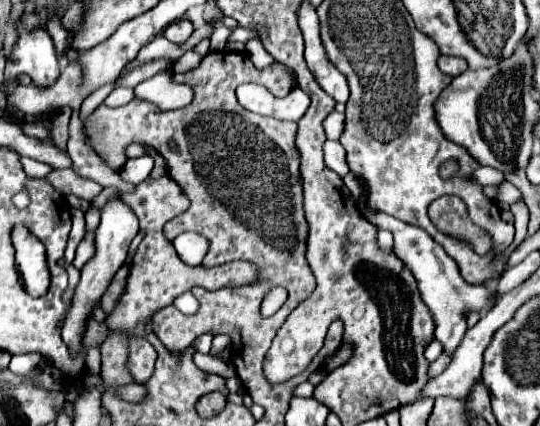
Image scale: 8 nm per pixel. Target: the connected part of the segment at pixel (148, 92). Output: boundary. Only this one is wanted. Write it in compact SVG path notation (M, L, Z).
M167 69L135 87L137 98L151 101L162 111L181 109L191 103L193 90L173 81L173 71Z

